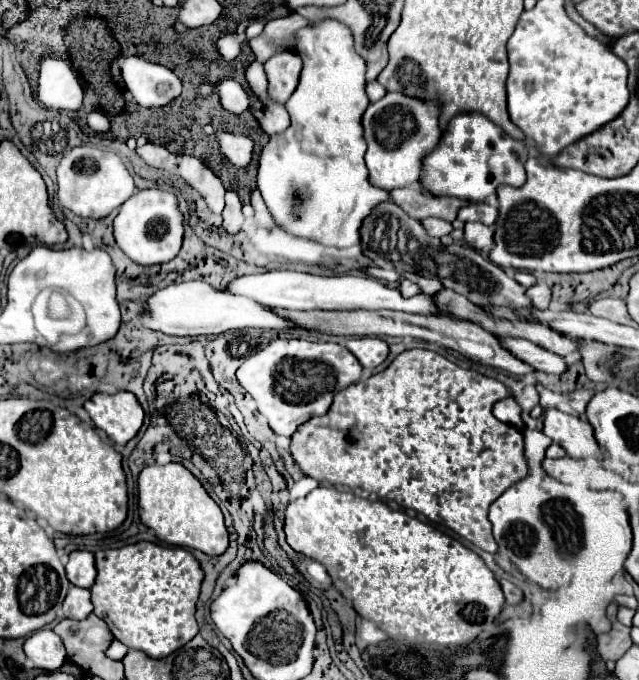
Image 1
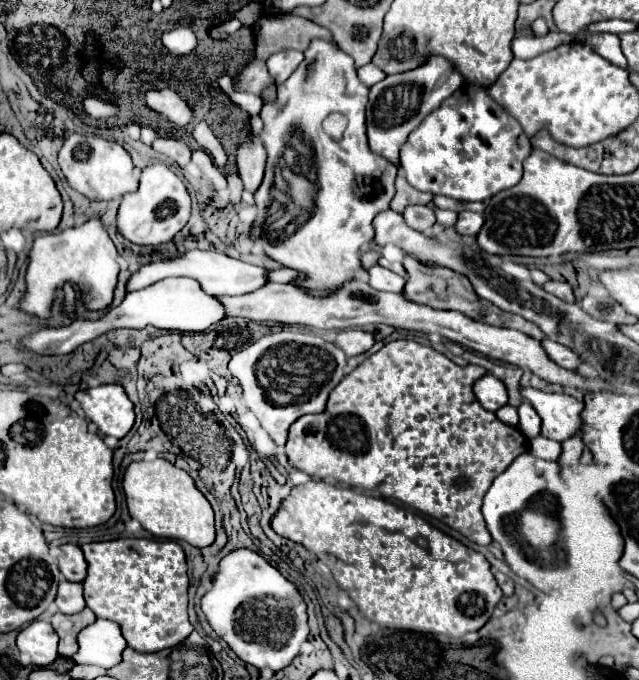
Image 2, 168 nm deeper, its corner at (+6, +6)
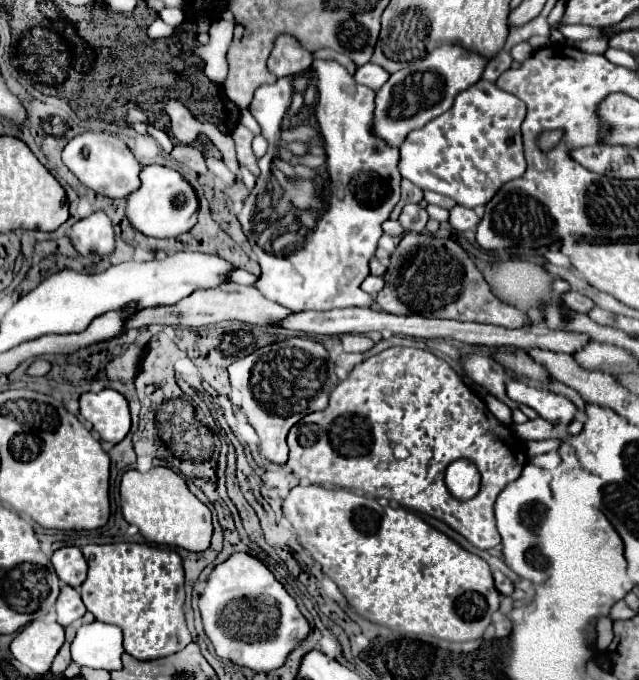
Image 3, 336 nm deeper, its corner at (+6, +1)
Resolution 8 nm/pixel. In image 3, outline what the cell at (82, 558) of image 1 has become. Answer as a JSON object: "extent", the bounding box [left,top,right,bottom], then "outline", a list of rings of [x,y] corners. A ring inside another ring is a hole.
{"extent":[51,547,87,589],"outline":[[[61,547],[51,557],[59,579],[79,589],[87,577],[87,561],[79,547]]]}

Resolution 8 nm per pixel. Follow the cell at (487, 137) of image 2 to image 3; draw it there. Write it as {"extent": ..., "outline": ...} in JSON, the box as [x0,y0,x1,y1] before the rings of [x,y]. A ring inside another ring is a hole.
{"extent":[399,79,525,209],"outline":[[[481,79],[461,91],[449,111],[405,137],[399,147],[399,173],[417,187],[447,195],[459,205],[471,209],[485,205],[503,183],[525,173],[519,129],[525,113],[521,99]]]}

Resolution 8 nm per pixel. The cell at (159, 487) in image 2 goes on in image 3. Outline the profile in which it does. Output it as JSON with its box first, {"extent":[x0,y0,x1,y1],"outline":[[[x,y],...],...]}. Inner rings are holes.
{"extent":[119,467,211,551],"outline":[[[153,467],[147,473],[129,469],[123,473],[119,497],[125,521],[137,525],[149,543],[181,547],[187,551],[205,551],[211,545],[211,511],[187,489],[185,479],[175,471],[167,467]]]}

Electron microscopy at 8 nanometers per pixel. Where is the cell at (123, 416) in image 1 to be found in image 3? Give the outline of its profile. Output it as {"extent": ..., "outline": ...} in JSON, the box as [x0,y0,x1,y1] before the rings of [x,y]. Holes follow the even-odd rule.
{"extent":[81,389,131,443],"outline":[[[103,389],[99,393],[83,393],[81,417],[91,423],[91,427],[101,435],[103,441],[119,443],[131,427],[129,405],[125,397],[113,389]]]}

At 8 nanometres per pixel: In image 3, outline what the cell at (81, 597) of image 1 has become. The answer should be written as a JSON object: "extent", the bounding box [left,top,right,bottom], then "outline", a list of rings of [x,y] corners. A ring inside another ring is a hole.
{"extent":[55,585,85,627],"outline":[[[65,585],[57,597],[57,603],[55,603],[55,611],[57,611],[57,621],[67,627],[75,621],[79,621],[83,615],[85,615],[85,605],[81,601],[81,595],[77,589]]]}

